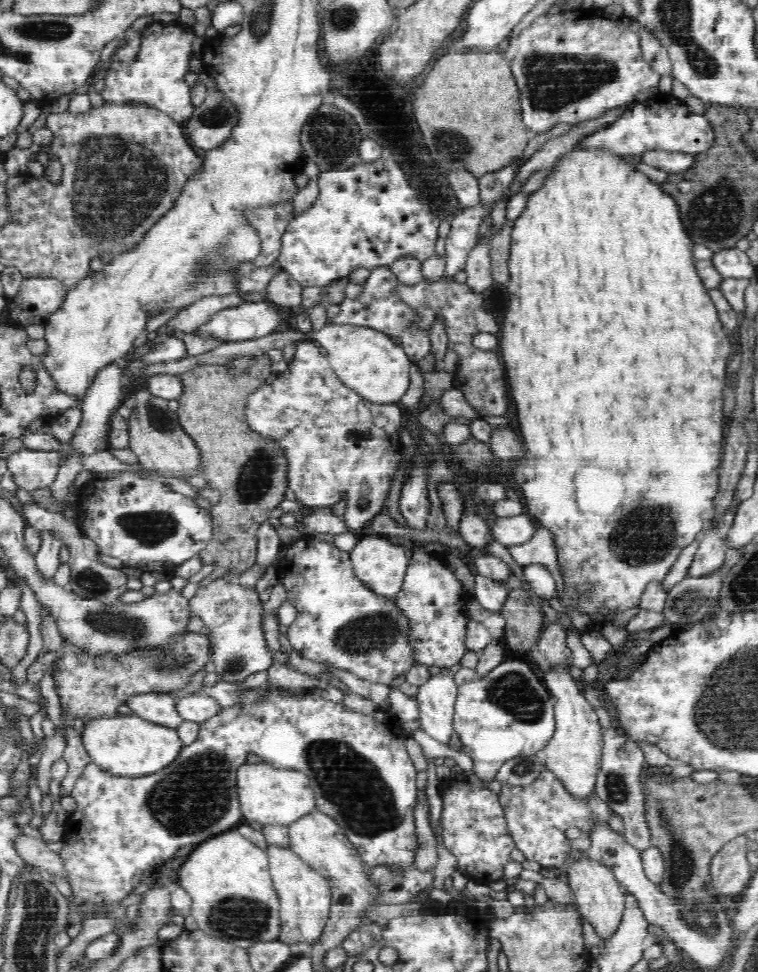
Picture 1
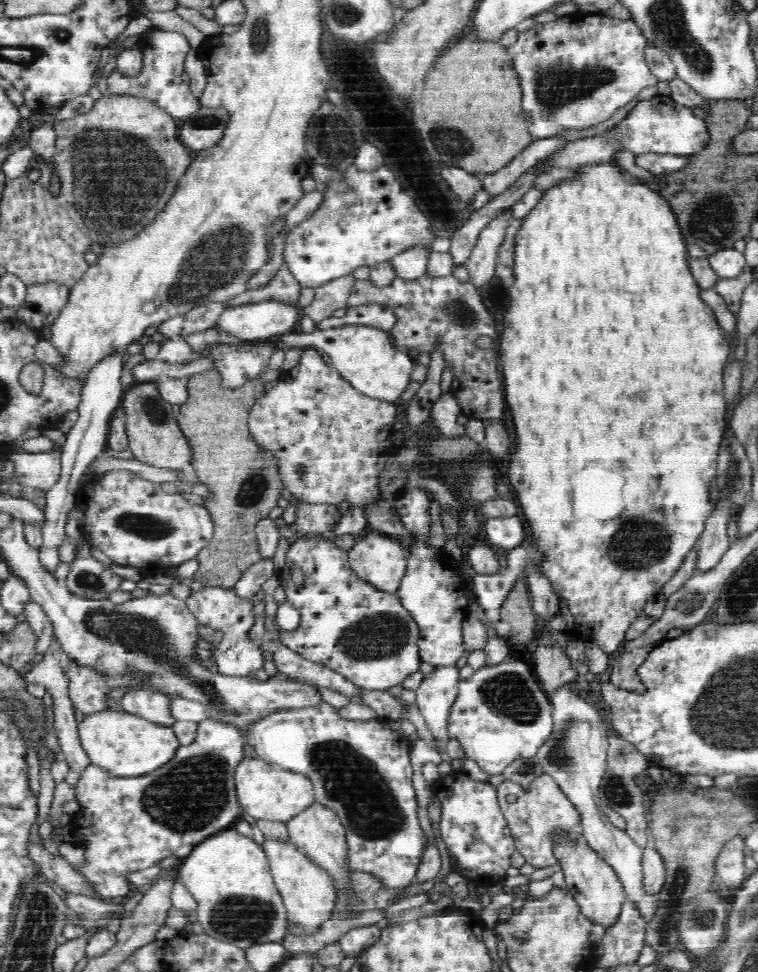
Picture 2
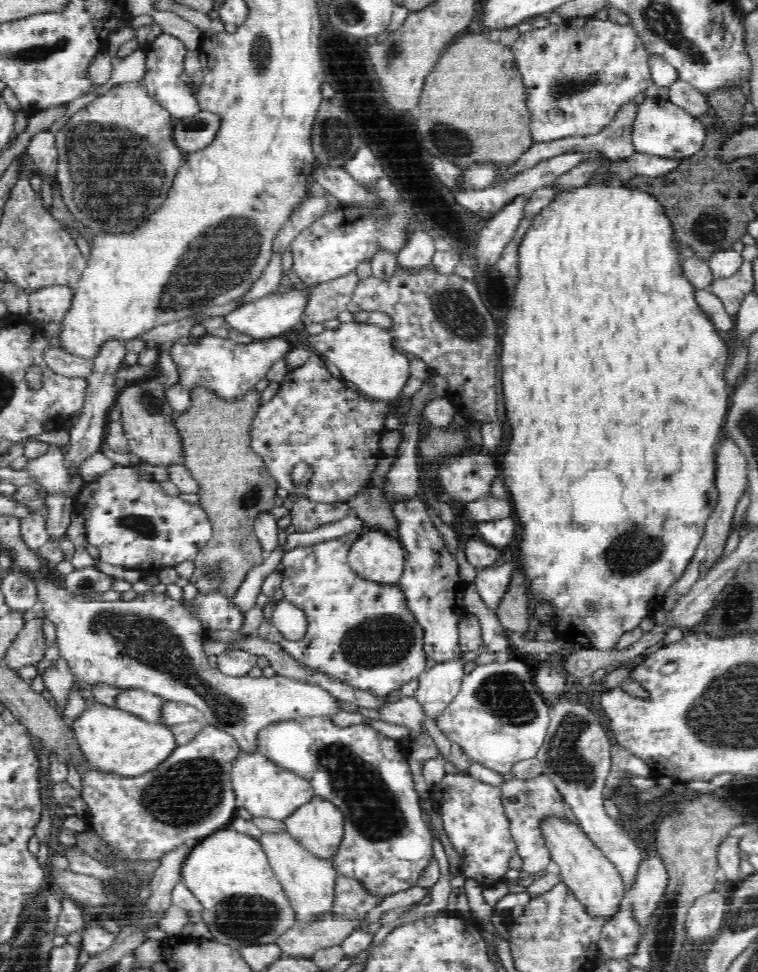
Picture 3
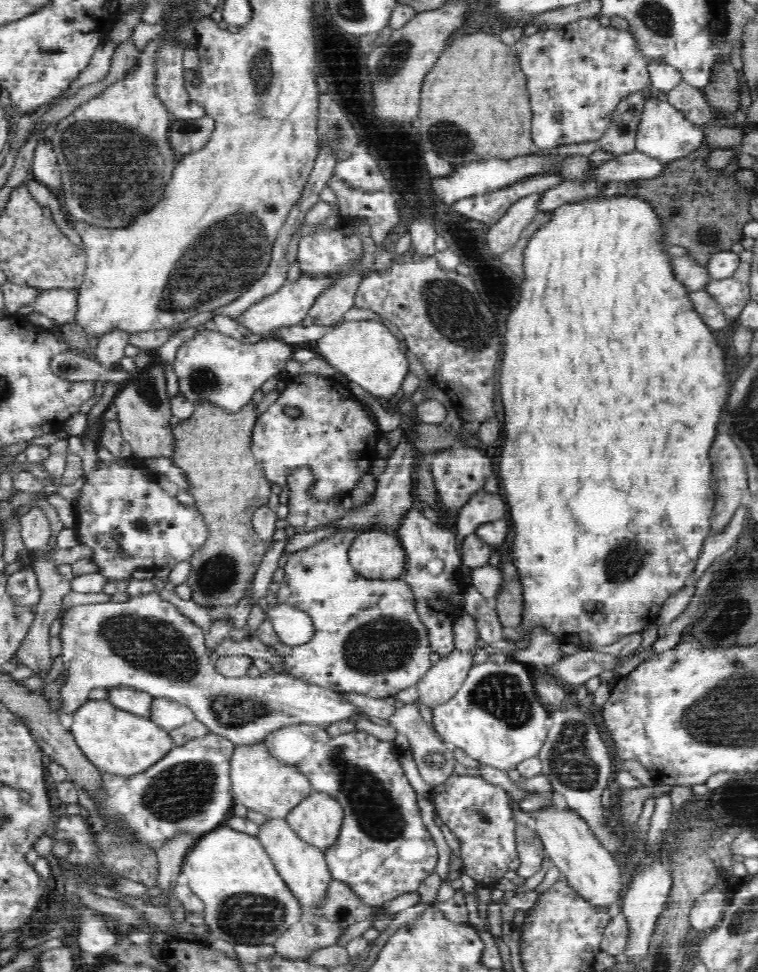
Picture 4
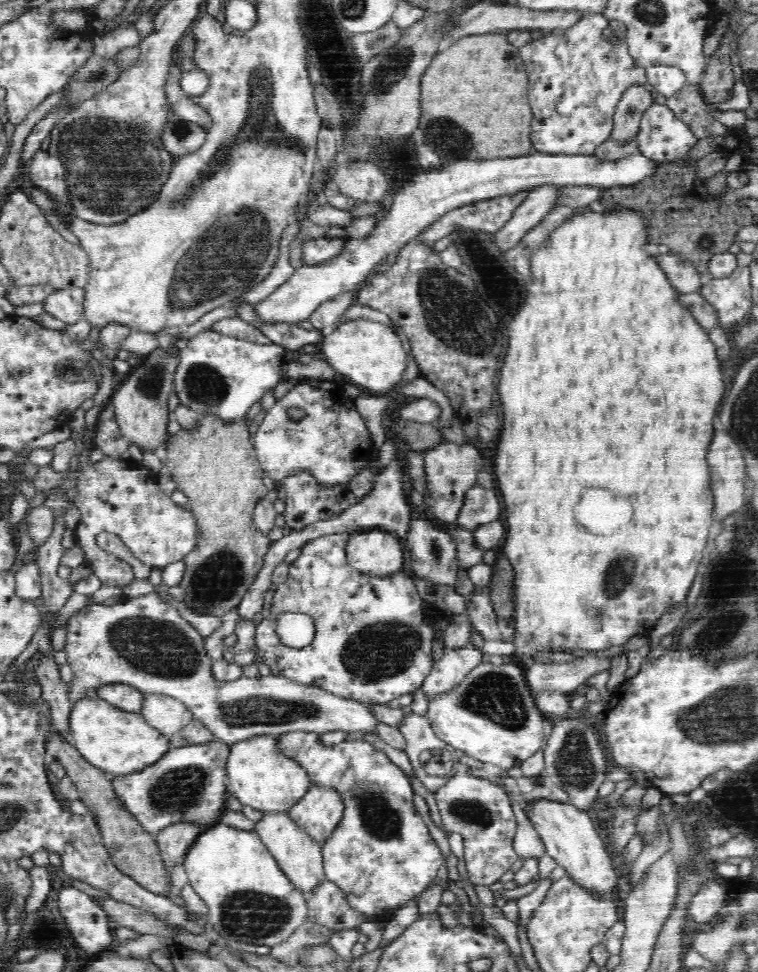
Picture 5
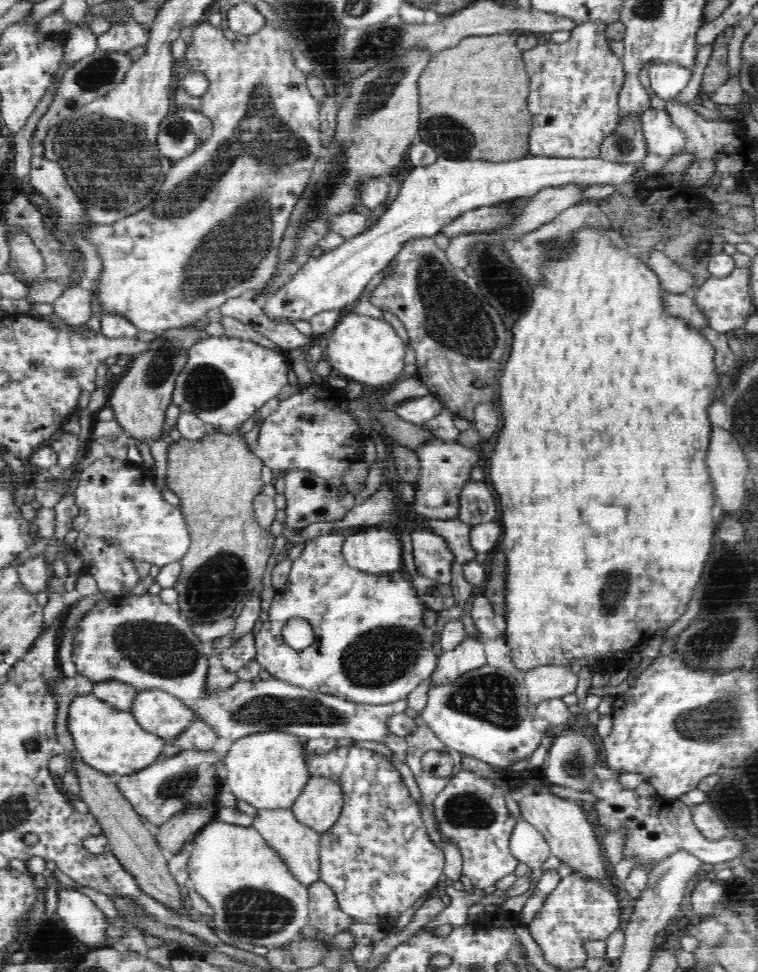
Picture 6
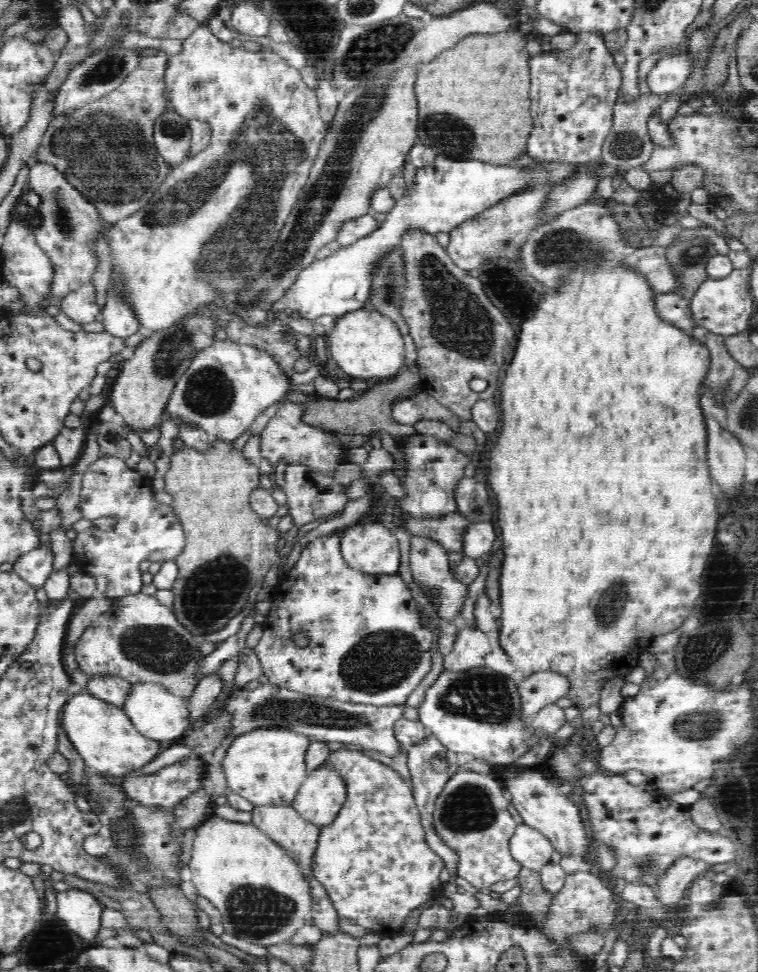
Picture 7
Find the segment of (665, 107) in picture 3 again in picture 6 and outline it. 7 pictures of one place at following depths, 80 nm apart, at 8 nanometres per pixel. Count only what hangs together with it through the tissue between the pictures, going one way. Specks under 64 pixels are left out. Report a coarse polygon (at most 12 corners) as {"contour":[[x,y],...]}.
{"contour":[[666,109],[642,112],[648,154],[681,154],[684,133]]}

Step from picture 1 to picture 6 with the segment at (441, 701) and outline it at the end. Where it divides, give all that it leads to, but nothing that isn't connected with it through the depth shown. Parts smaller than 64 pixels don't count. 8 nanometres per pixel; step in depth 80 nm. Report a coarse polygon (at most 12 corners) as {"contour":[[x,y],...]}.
{"contour":[[483,637],[443,652],[431,687],[487,664]]}

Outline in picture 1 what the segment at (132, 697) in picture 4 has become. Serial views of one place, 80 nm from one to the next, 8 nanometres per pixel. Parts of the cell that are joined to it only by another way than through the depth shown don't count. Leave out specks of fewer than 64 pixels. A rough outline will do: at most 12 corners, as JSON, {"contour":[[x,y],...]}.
{"contour":[[168,693],[126,702],[133,714],[175,729],[183,718]]}

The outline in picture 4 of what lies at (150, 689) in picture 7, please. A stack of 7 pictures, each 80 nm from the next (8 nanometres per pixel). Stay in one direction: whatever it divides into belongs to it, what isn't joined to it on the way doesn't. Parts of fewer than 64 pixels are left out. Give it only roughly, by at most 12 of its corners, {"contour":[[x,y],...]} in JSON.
{"contour":[[153,698],[152,720],[166,732],[196,720],[190,707]]}

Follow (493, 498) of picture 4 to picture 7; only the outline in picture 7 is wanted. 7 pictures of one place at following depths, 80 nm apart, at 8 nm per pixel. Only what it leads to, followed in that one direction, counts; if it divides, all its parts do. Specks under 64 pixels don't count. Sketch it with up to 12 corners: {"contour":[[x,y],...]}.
{"contour":[[464,477],[454,491],[470,523],[492,520],[486,484]]}

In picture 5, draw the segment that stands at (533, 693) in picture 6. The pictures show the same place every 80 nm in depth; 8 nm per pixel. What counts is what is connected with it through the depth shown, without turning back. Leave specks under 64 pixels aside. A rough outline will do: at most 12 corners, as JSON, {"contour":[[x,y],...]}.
{"contour":[[570,658],[527,667],[534,694],[572,694],[610,659]]}

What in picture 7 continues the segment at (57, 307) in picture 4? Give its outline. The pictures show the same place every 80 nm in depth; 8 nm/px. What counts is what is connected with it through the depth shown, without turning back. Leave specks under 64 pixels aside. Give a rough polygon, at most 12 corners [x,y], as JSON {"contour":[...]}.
{"contour":[[89,283],[62,298],[61,312],[90,328],[101,313]]}

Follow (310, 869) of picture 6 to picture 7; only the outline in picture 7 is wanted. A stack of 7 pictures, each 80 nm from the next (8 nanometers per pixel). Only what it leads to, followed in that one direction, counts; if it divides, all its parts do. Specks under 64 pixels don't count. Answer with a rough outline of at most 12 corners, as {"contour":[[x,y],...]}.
{"contour":[[291,805],[255,806],[256,826],[312,880],[318,827]]}

